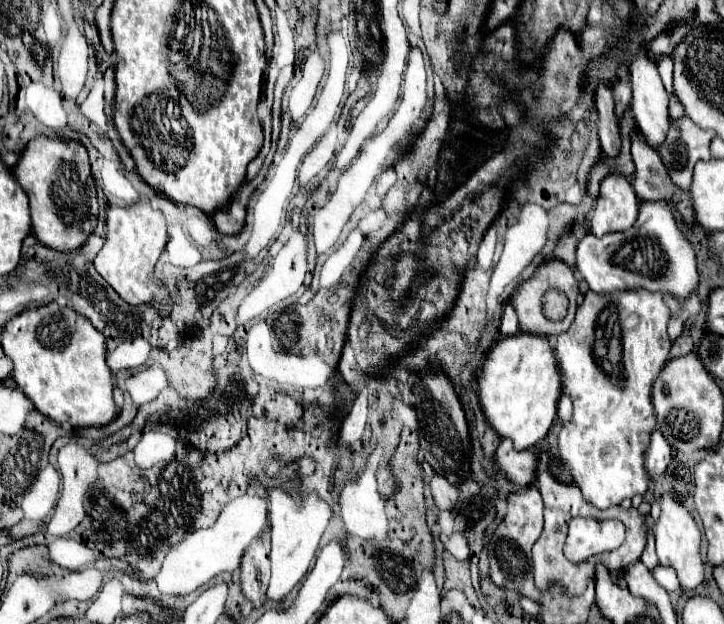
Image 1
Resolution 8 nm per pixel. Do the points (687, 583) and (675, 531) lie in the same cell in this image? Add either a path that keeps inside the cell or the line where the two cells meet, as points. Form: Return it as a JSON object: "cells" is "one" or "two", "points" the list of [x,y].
{"cells":"one","points":[[689,554]]}

